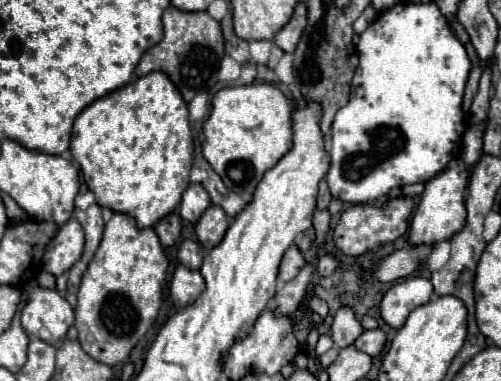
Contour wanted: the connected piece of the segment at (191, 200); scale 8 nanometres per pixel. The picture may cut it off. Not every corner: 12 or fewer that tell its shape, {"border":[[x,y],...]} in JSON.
{"border":[[191,184],[179,204],[179,214],[197,222],[211,200],[201,184]]}

